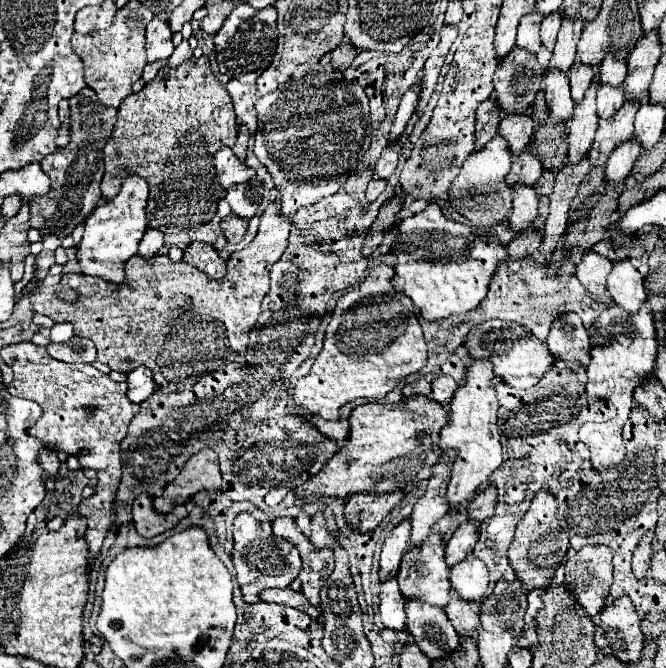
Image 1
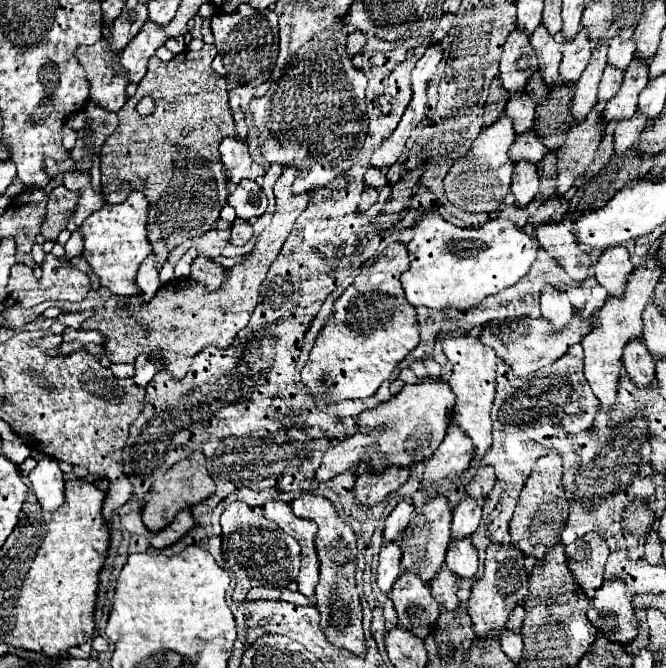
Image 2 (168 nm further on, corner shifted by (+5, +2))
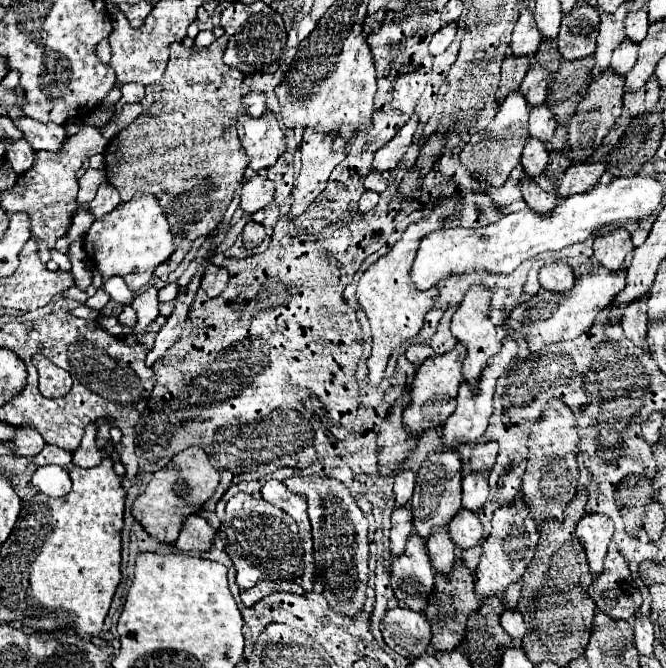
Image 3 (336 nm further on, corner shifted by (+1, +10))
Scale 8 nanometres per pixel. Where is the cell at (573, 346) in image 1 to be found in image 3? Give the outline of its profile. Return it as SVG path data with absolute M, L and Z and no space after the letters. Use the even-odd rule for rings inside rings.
M554 263L540 269L540 285L550 293L566 293L574 287L574 273L566 263Z

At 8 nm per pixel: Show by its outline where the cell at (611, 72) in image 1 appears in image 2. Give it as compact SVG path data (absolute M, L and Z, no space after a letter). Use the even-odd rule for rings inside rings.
M614 37L610 41L610 51L608 51L608 63L618 67L618 69L626 69L626 65L630 65L630 59L634 57L636 51L636 41L634 39L618 39Z

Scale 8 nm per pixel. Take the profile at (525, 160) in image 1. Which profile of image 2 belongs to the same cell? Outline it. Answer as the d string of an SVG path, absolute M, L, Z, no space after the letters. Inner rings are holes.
M530 129L522 135L516 137L516 141L510 147L510 159L522 161L522 159L530 159L530 163L538 163L544 157L544 143L540 141L540 137Z

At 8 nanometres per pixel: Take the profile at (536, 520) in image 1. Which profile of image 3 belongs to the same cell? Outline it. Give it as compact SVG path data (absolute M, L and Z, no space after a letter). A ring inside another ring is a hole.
M552 399L548 407L544 409L540 421L532 427L528 449L530 449L530 457L528 457L526 473L522 477L522 501L530 505L530 515L540 525L542 521L560 517L566 505L576 495L578 431L576 431L576 419L570 407L566 407L558 399Z

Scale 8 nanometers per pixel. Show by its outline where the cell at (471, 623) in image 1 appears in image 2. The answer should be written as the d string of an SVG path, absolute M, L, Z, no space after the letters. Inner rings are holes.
M442 565L438 569L438 573L434 575L434 579L430 581L430 589L434 593L434 599L444 607L444 609L456 609L458 605L462 605L462 601L458 599L456 591L458 591L458 585L456 585L456 575L446 569L446 565Z

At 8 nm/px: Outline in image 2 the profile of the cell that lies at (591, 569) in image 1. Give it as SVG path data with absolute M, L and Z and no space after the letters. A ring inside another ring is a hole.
M590 531L566 547L566 557L572 575L580 583L586 597L592 599L598 585L604 581L604 563L608 559L606 539Z

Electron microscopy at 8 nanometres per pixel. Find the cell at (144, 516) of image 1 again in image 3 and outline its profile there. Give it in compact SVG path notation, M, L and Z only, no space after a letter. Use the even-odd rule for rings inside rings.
M192 515L182 521L182 531L174 543L180 551L208 551L212 545L214 531L204 517Z

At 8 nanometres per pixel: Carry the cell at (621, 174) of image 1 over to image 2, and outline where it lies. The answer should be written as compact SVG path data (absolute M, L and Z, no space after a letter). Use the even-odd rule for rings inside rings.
M640 111L634 117L626 119L626 121L618 121L616 131L614 131L614 149L616 149L616 153L624 153L626 149L630 149L632 145L638 143L638 137L644 131L646 121L648 121L648 117Z

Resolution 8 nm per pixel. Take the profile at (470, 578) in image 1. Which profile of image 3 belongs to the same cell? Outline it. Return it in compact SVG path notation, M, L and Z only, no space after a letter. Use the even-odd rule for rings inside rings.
M460 509L454 517L454 521L450 521L448 525L450 529L450 539L454 541L456 547L460 549L474 549L478 547L480 539L482 539L482 525L476 513L470 513L466 509Z

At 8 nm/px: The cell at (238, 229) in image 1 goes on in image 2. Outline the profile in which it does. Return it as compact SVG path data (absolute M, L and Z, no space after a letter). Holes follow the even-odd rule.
M236 219L236 221L232 223L230 233L232 233L232 239L230 239L232 245L244 245L244 243L248 243L250 237L254 235L252 225L250 225L248 221L244 221L244 219Z

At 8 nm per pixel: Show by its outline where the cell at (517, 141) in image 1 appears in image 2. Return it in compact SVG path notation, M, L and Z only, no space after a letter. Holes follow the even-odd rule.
M512 97L508 103L506 103L506 115L514 119L514 129L516 133L524 133L528 129L532 129L534 125L534 101L530 97Z

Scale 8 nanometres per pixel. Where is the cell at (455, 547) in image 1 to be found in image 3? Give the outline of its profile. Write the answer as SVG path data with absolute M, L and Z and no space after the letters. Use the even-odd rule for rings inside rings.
M470 473L462 481L462 507L472 513L480 511L488 499L488 481L484 473Z

